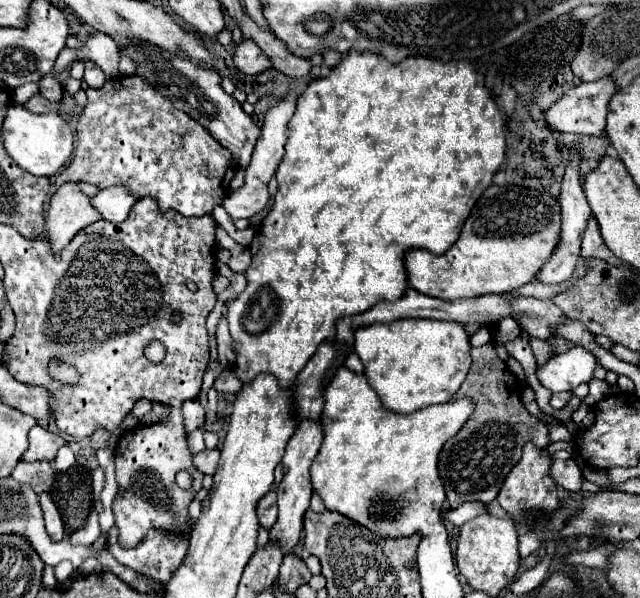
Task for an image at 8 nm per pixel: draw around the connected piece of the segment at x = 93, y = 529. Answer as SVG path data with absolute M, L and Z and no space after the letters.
M92 511L90 517L88 517L88 521L86 521L86 525L84 525L82 529L74 531L68 539L70 539L72 545L88 545L88 543L96 541L96 537L98 537L100 533L102 533L102 531L100 531L100 525L98 525L98 513Z

